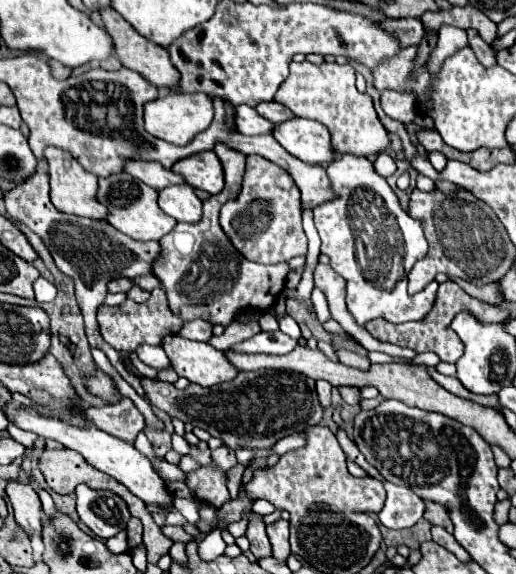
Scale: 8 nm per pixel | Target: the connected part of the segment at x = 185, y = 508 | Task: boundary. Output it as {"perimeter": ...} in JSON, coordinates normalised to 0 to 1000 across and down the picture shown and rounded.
{"perimeter":[[[337,866],[337,883],[360,901],[364,911],[380,911],[384,908],[384,880],[391,876],[388,869],[353,869],[353,866]]]}

